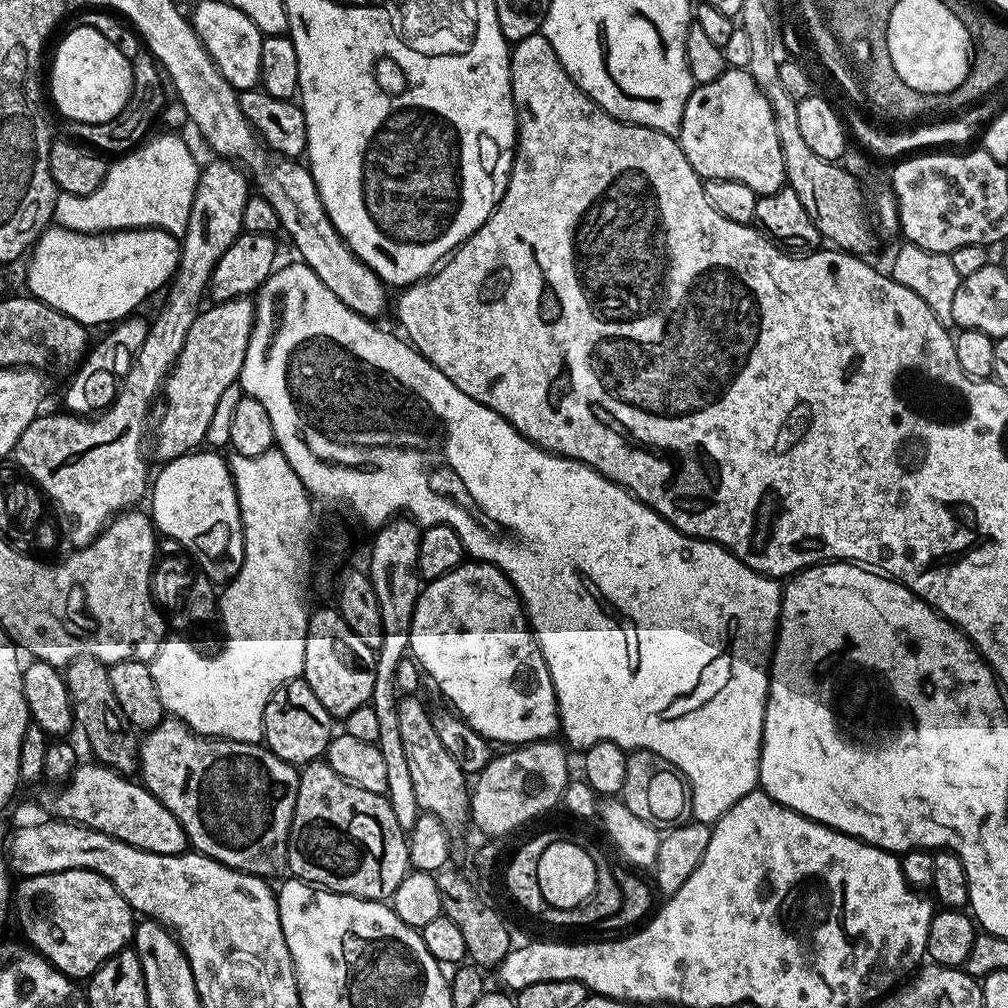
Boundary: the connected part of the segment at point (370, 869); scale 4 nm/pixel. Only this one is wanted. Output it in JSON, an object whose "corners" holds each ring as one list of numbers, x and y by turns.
{"corners":[[323,759,303,765,299,774,292,825,286,837,289,873,329,892,387,901,410,871,406,829,398,826,387,795,346,782]]}

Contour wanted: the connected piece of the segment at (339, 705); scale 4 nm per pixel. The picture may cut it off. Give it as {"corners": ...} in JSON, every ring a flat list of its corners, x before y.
{"corners":[[335,607,320,608,308,617,308,633,306,634,306,654,304,655,304,674,302,679,308,683,310,690,326,706,326,710,334,718,343,718,354,714,354,710,365,707,374,694,374,678,376,677,376,653,370,646,362,642,359,632,350,630,340,617]]}

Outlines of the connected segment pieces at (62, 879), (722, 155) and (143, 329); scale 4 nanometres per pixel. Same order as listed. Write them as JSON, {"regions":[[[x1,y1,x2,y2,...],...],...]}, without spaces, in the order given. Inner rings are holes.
{"regions":[[[62,870,54,874,42,874,41,876,26,876,19,881,20,885,15,885,14,888,14,912,16,908,16,920,20,923,20,928,24,931,24,936,29,945,33,949,42,949,44,959,52,961,55,968,59,968,64,976,70,976,77,982,84,982,91,978,99,968,101,968,109,958,114,954,118,954,123,948,129,947,132,944,132,934,134,931,134,913,132,907,126,902,126,898,122,898,122,894,118,894,118,890,106,878,102,878,102,874,91,872,90,870],[44,936,50,943,43,948]],[[728,68,714,82,693,87,678,139,686,162,704,180,746,182,757,196,774,194,785,187,782,142,778,142,774,110,770,110,770,102,751,72,743,68]],[[133,314,119,322,113,323,110,330,100,341,91,345,90,351,85,355,82,363,71,373,72,381,64,392,64,404,69,413,78,416,91,417,109,408,120,392,124,376,132,367,136,355,148,333,149,321,139,320,139,315]]]}

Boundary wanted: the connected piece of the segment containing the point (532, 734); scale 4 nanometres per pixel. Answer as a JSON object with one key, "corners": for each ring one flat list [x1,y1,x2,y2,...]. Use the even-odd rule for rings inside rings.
{"corners":[[465,562,450,570,450,574,442,574,442,578,427,581,421,587,414,610,410,652,423,675,427,679,429,676,440,687,441,694,457,708,453,709,460,719,489,742,504,744,500,746,533,744,536,740,555,737,561,731,550,670,528,623,524,603,508,575,493,564]]}

